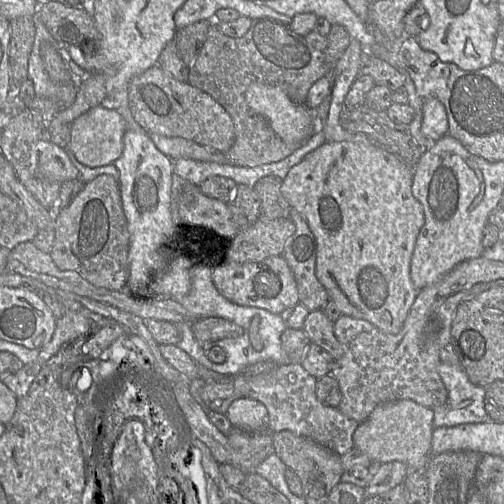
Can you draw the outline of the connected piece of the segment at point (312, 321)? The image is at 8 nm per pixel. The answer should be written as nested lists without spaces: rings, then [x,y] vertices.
[[[323,309],[310,311],[307,315],[303,330],[310,341],[327,351],[334,360],[344,355],[344,347],[334,334],[334,322],[332,322]]]

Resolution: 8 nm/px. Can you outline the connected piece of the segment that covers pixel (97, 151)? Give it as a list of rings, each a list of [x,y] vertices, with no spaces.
[[[107,101],[95,106],[79,116],[71,124],[68,149],[76,160],[91,168],[113,164],[123,151],[123,136],[127,125],[123,117]]]

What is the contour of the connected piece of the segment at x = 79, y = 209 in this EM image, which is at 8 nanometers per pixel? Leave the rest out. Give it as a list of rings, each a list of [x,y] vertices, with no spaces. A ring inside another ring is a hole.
[[[97,176],[84,184],[67,207],[56,207],[54,226],[55,239],[49,254],[60,270],[75,271],[97,288],[122,291],[129,279],[130,235],[113,176]]]

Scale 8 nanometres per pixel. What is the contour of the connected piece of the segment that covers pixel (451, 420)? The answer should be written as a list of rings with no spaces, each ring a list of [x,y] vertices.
[[[441,362],[438,373],[448,391],[448,398],[442,406],[431,408],[434,428],[493,421],[484,407],[485,387],[474,385],[461,365]]]

